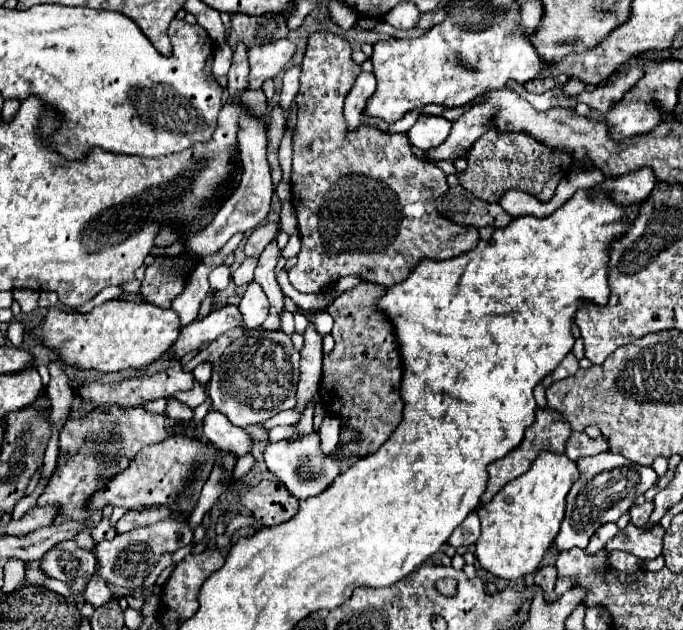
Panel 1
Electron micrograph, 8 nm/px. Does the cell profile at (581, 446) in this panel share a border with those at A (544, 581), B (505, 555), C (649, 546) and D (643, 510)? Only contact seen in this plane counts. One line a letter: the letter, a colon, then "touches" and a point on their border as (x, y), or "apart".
A: apart
B: touches (569, 458)
C: apart
D: apart

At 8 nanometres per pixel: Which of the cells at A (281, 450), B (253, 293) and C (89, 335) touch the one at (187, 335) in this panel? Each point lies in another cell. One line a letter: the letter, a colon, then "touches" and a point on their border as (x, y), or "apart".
A: apart
B: touches (240, 315)
C: touches (174, 341)

